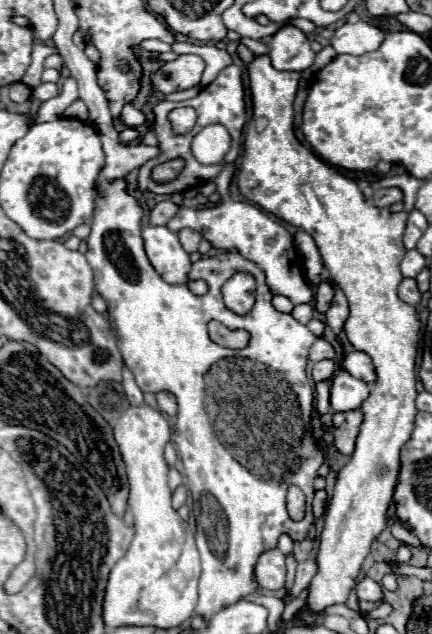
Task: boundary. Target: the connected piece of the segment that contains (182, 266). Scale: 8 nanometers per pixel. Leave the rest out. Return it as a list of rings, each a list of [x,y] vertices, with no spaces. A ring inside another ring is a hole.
[[[148,225],[142,231],[142,239],[148,261],[166,283],[188,283],[188,271],[192,263],[188,253],[184,253],[176,233],[168,231],[168,227]]]

